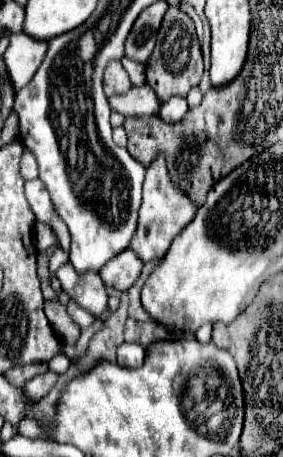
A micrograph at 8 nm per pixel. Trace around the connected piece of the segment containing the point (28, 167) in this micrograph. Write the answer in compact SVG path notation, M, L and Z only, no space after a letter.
M24 149L24 157L22 157L22 177L24 179L36 179L38 177L38 165L36 165L36 161L34 161L34 155L28 151L28 149Z

